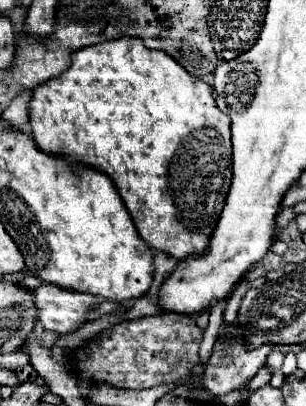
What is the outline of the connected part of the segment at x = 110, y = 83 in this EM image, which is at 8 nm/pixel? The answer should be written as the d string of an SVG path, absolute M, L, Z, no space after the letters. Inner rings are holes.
M115 39L105 41L93 47L83 47L71 55L71 67L55 79L45 81L37 89L33 89L29 123L33 131L33 139L43 153L65 157L69 163L85 163L95 167L97 171L111 177L115 189L119 191L125 207L131 213L131 219L139 231L139 235L149 243L151 249L163 251L175 259L185 259L189 255L203 253L211 239L211 207L223 207L229 185L231 185L231 119L221 113L213 99L213 89L201 79L191 77L175 59L169 59L163 51L149 51L141 39Z

